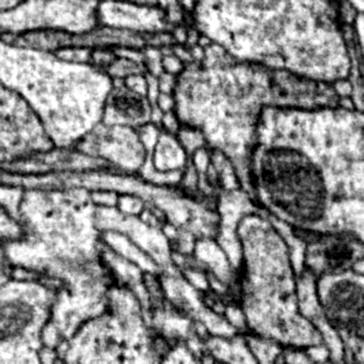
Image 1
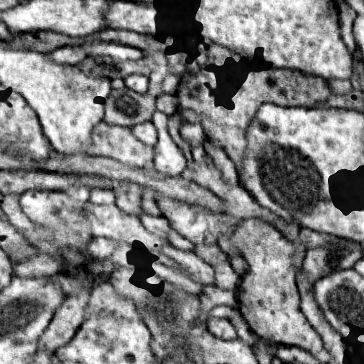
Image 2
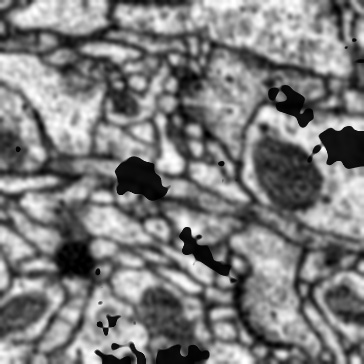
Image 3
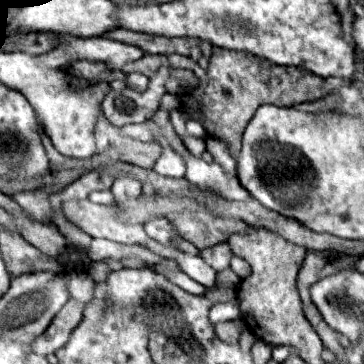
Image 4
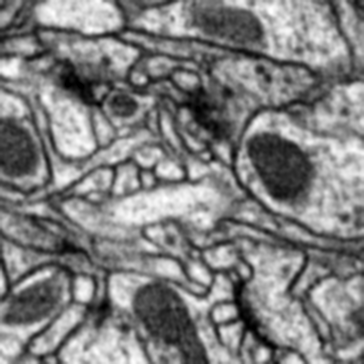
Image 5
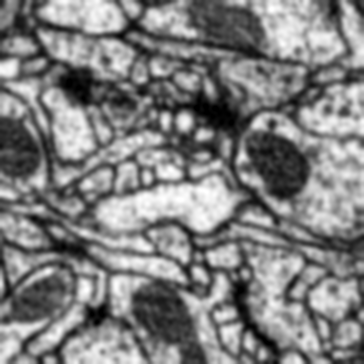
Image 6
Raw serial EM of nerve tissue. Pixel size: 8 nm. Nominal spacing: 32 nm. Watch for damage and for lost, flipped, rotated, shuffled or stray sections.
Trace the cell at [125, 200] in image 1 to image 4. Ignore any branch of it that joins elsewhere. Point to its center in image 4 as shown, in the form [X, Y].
[123, 188]

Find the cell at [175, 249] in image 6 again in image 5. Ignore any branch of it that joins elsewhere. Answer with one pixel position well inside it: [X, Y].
[169, 237]

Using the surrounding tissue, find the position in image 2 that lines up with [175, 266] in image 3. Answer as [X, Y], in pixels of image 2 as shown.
[175, 266]

